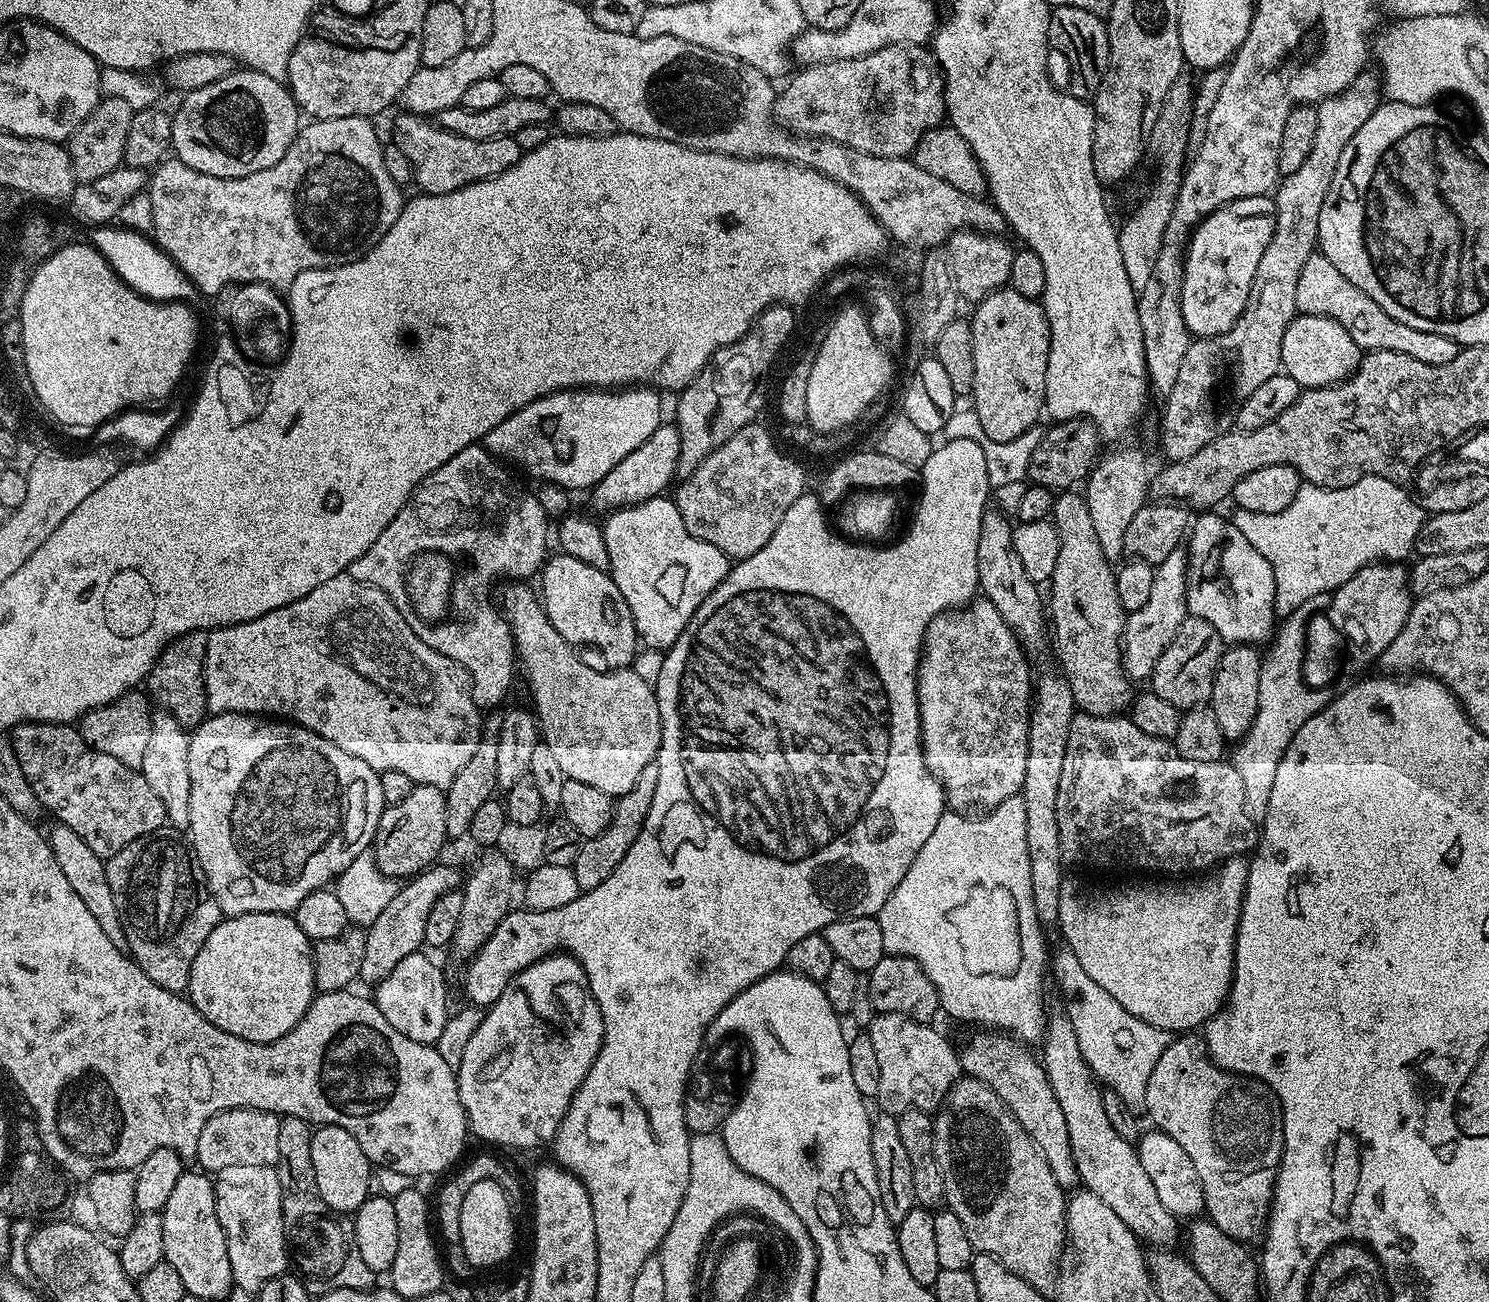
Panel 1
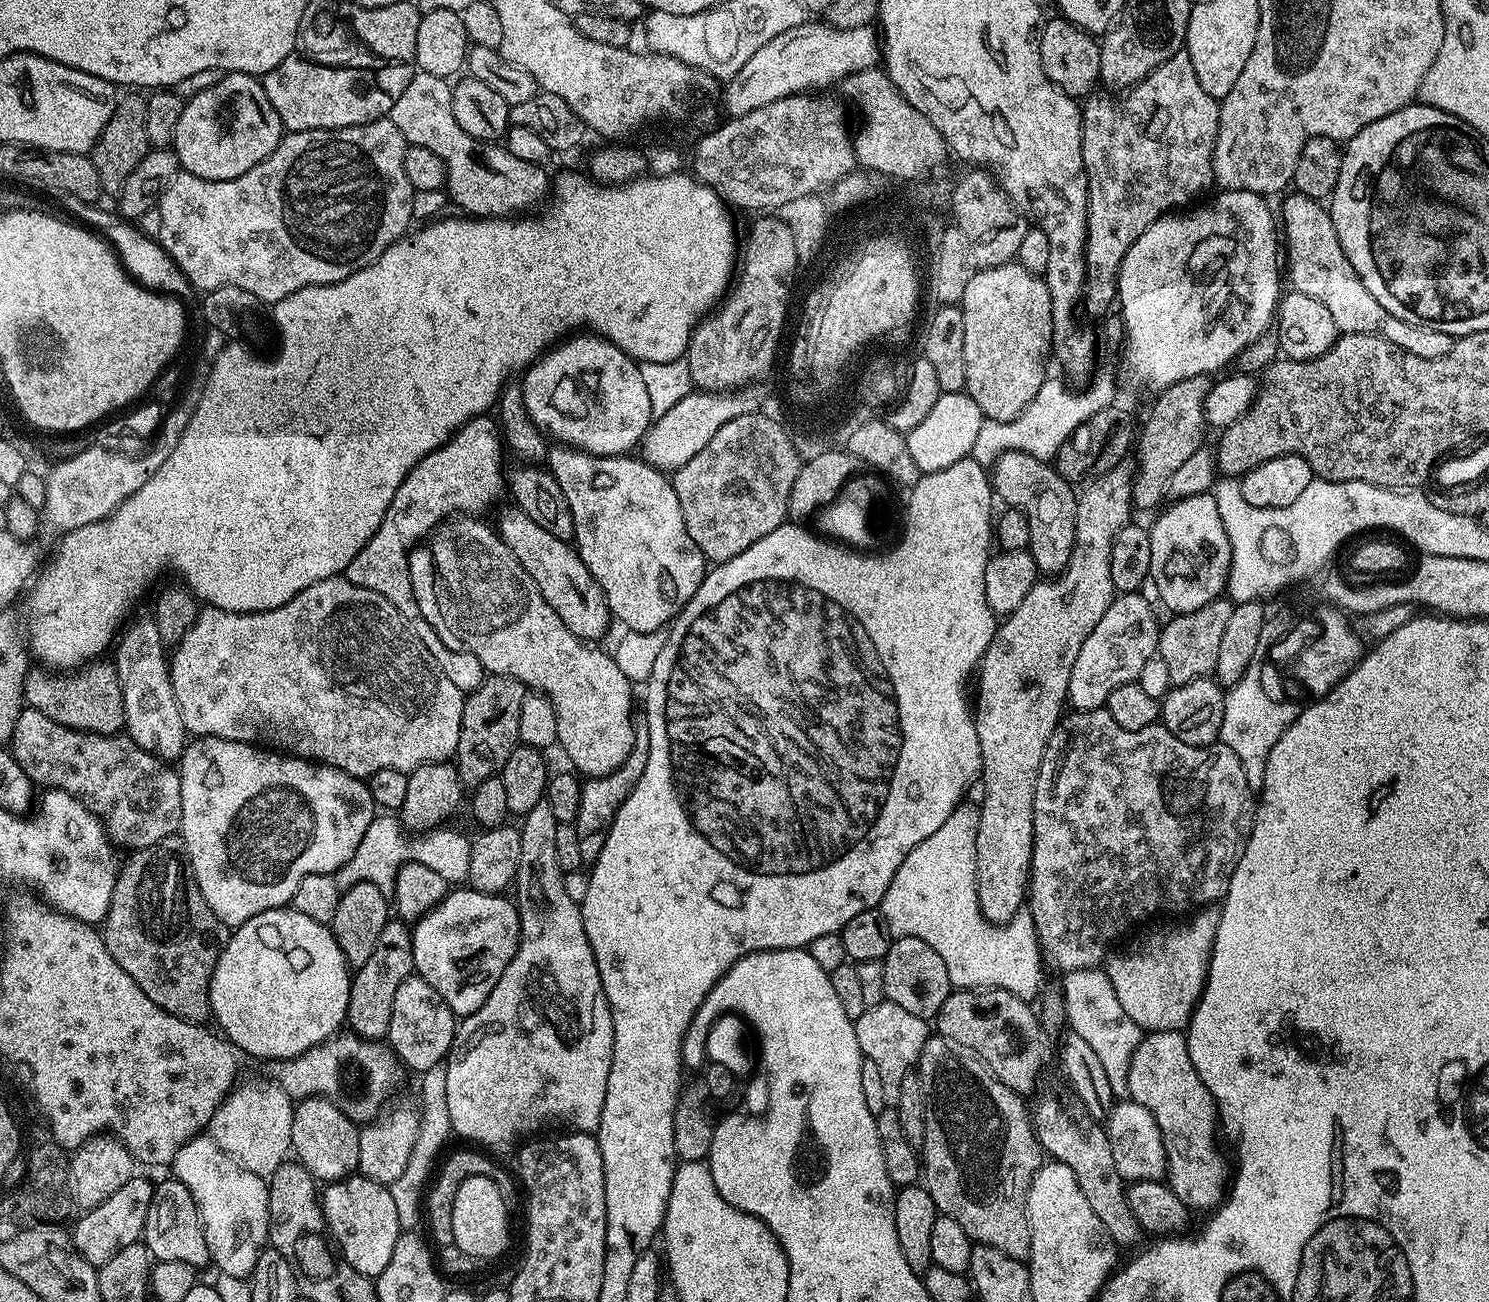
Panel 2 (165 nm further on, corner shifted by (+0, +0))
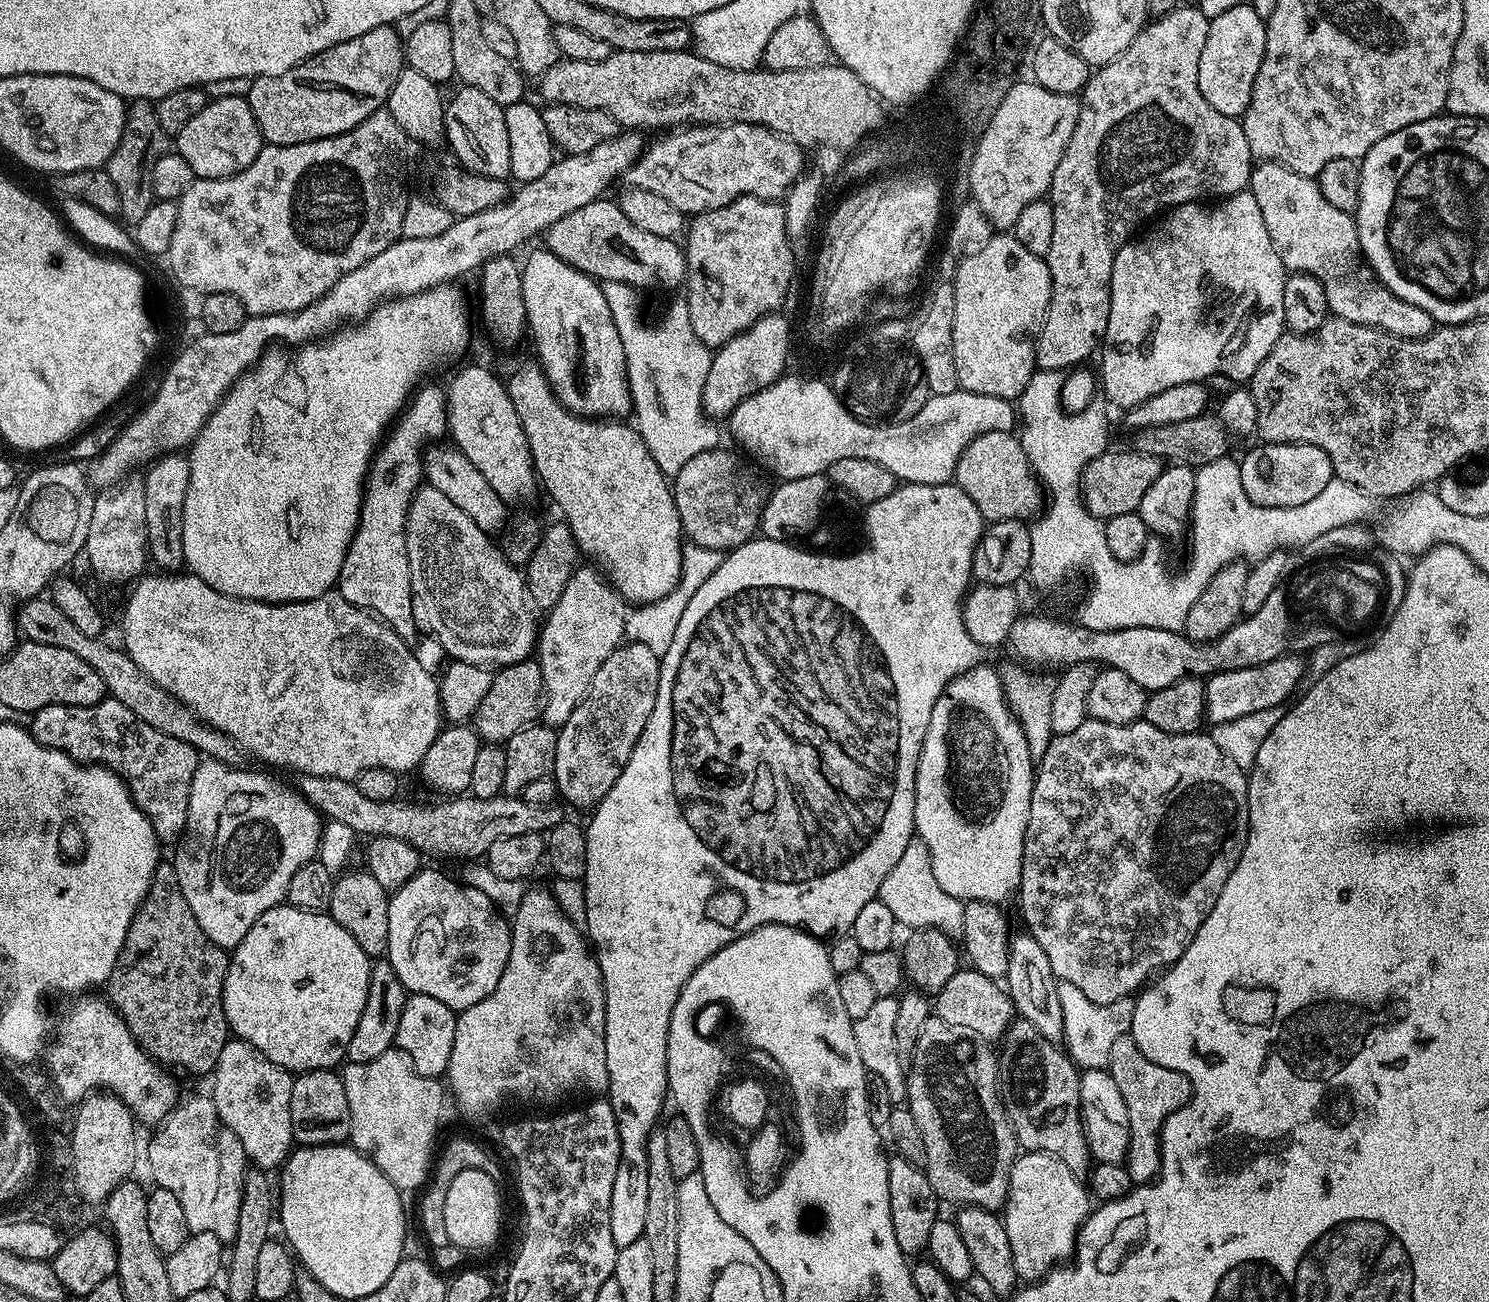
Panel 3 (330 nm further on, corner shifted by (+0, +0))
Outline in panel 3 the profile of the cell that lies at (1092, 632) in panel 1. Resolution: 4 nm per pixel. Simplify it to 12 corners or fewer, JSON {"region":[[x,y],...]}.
{"region":[[1012,432],[971,440],[954,483],[984,522],[1028,522],[1046,493]]}

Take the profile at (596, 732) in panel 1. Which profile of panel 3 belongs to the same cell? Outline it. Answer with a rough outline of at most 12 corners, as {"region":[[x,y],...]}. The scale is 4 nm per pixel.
{"region":[[446,494],[406,518],[412,608],[452,660],[538,644],[525,577]]}

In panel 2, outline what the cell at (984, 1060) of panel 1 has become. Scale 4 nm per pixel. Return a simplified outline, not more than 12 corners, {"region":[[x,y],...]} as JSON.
{"region":[[1001,988],[954,990],[937,1033],[1027,1097],[1037,1009]]}

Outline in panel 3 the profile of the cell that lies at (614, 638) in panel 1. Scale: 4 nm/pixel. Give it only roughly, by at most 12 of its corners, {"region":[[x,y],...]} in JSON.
{"region":[[451,443],[422,456],[427,487],[484,532],[503,533],[504,499]]}

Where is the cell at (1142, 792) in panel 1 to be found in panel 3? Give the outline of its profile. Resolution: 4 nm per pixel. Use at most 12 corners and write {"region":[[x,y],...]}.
{"region":[[1203,731],[1038,757],[1018,893],[1057,981],[1129,999],[1247,841]]}

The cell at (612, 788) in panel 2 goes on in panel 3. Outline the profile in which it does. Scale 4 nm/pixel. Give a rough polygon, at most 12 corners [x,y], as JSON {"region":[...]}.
{"region":[[624,642],[559,725],[551,777],[592,810],[658,698],[661,657]]}

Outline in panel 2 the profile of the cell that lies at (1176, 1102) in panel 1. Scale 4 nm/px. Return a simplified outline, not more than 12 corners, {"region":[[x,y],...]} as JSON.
{"region":[[1183,1031],[1150,1032],[1128,1096],[1154,1116],[1166,1183],[1189,1210],[1230,1184],[1216,1104]]}

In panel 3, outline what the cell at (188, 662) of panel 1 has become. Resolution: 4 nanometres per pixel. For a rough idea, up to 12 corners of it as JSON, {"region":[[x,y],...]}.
{"region":[[164,454],[143,473],[148,554],[185,567],[191,459]]}

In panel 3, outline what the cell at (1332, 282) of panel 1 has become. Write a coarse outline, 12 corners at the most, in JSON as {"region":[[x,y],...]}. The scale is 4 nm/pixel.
{"region":[[1265,160],[1250,191],[1285,269],[1331,315],[1407,340],[1430,314],[1373,274],[1353,213]]}

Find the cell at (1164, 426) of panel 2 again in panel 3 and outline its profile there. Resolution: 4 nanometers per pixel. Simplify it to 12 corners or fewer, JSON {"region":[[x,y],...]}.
{"region":[[1109,450],[1084,467],[1080,494],[1101,522],[1137,511],[1156,456]]}

